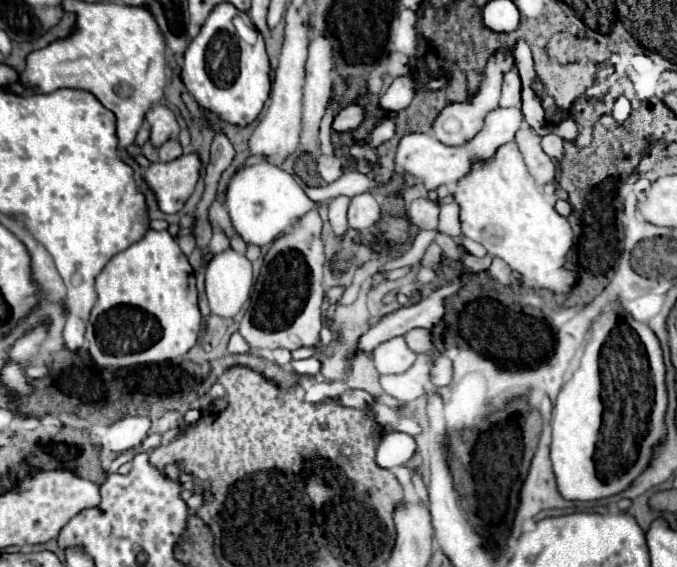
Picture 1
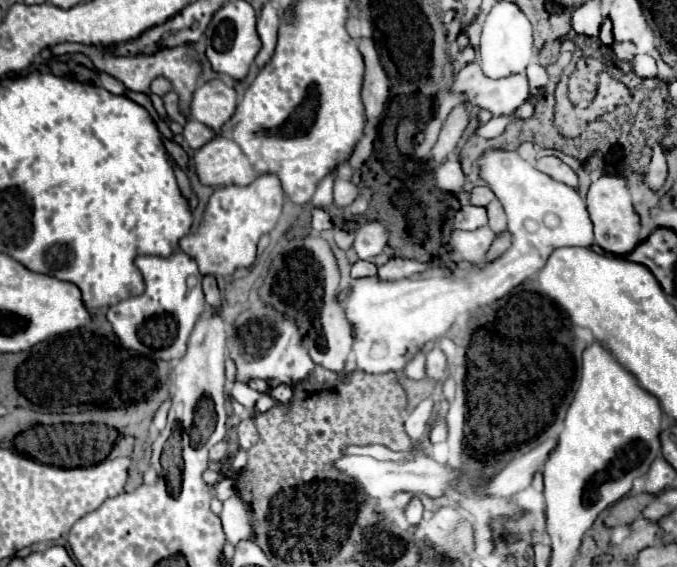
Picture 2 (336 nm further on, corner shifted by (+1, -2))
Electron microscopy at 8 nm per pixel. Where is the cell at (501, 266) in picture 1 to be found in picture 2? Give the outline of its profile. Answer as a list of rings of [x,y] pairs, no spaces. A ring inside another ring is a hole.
[[[494,198],[494,200],[486,206],[486,210],[488,210],[488,226],[490,226],[492,230],[496,230],[496,234],[500,234],[502,230],[506,230],[506,214],[504,214],[504,208],[502,208],[500,200]]]

